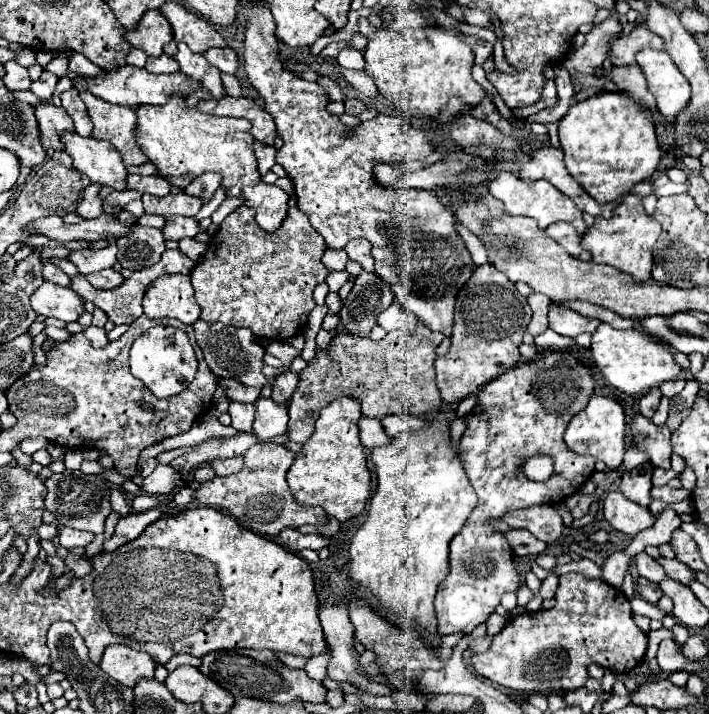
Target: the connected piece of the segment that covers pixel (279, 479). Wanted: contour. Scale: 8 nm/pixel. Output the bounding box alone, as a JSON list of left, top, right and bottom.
[193,443,341,537]

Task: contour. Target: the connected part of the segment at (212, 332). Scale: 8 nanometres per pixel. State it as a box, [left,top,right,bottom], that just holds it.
[193,319,267,389]

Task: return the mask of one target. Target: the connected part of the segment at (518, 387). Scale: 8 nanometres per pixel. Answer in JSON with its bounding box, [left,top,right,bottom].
[435,351,595,635]

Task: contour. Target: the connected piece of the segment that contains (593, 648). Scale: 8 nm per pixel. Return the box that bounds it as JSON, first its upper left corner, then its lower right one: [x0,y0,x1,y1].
[471,573,647,693]

